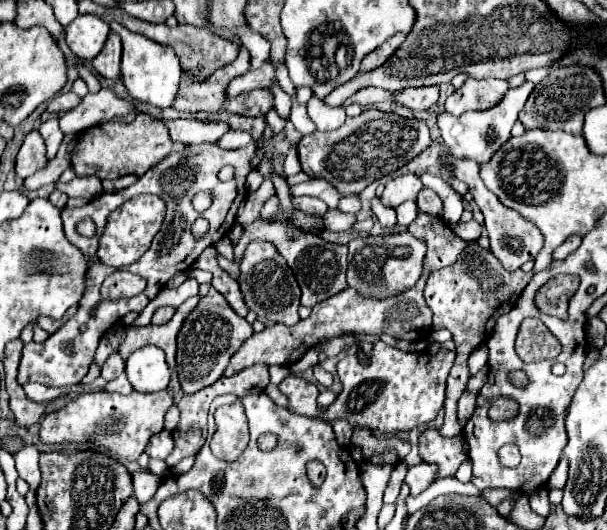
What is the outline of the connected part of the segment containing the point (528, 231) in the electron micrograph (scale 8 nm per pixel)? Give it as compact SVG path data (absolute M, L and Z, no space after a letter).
M444 149L440 157L442 157L442 159L450 159L452 165L454 165L456 177L462 179L462 181L470 187L470 193L474 195L474 201L478 203L480 211L484 213L484 227L486 227L488 237L490 237L490 249L492 249L492 253L500 259L500 263L504 265L504 269L514 271L514 269L522 267L526 261L534 259L536 253L542 249L542 243L544 243L542 233L538 231L538 227L532 225L530 221L526 221L524 217L520 217L520 213L516 213L516 211L508 209L508 207L504 207L504 205L498 201L498 197L496 197L492 191L486 189L484 181L480 179L480 173L478 173L480 167L478 167L474 161L456 161L456 159L450 155L450 149Z

